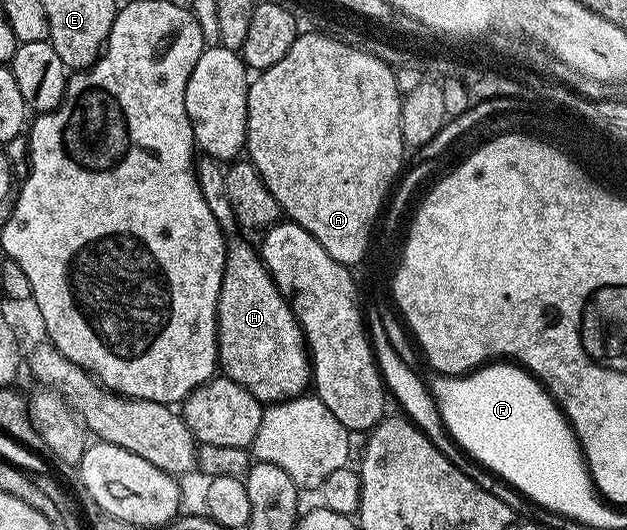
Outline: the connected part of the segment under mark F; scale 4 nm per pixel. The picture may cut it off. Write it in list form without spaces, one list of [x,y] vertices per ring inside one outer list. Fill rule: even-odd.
[[[490,362],[469,374],[434,374],[431,377],[428,387],[438,404],[442,422],[446,425],[447,432],[454,437],[454,443],[466,456],[490,469],[495,476],[505,480],[511,488],[517,488],[526,499],[535,504],[548,508],[583,503],[591,479],[586,457],[582,454],[582,445],[578,443],[578,437],[562,409],[525,368],[510,362]]]

